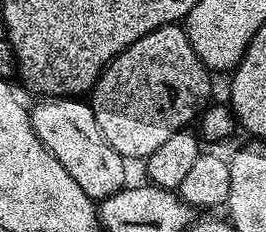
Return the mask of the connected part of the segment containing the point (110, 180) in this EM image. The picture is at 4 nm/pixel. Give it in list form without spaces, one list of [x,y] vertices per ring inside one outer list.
[[[74,96],[56,98],[43,97],[35,106],[29,107],[32,128],[36,136],[40,136],[40,144],[64,164],[65,170],[72,175],[72,180],[88,192],[88,196],[95,200],[101,200],[112,196],[118,190],[127,185],[127,163],[104,140],[104,132],[96,124],[96,116],[92,112],[89,101],[79,100]]]

